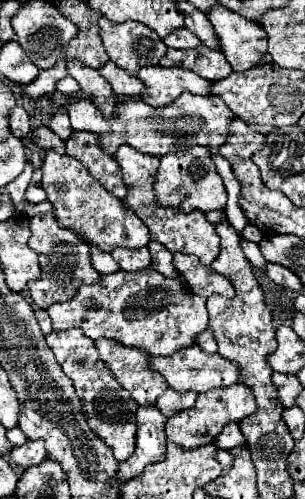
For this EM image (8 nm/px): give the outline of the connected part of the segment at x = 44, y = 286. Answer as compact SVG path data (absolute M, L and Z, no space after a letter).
M53 214L31 216L29 228L31 228L29 248L37 252L39 264L41 264L41 278L35 282L29 282L29 286L27 286L29 296L33 298L35 306L49 308L55 302L73 298L77 294L79 286L99 282L101 276L97 274L97 270L93 270L93 266L89 262L89 246L83 240L79 240L79 236L73 234L71 230L61 228Z

